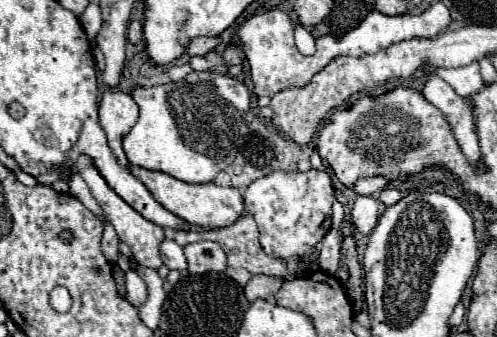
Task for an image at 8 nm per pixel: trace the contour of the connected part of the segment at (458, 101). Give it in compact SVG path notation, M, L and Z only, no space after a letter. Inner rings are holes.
M431 74L427 78L423 96L447 116L463 154L469 158L469 162L477 164L479 162L479 146L477 146L479 140L475 134L475 124L473 124L469 104L461 96L457 96L455 90L437 74Z

